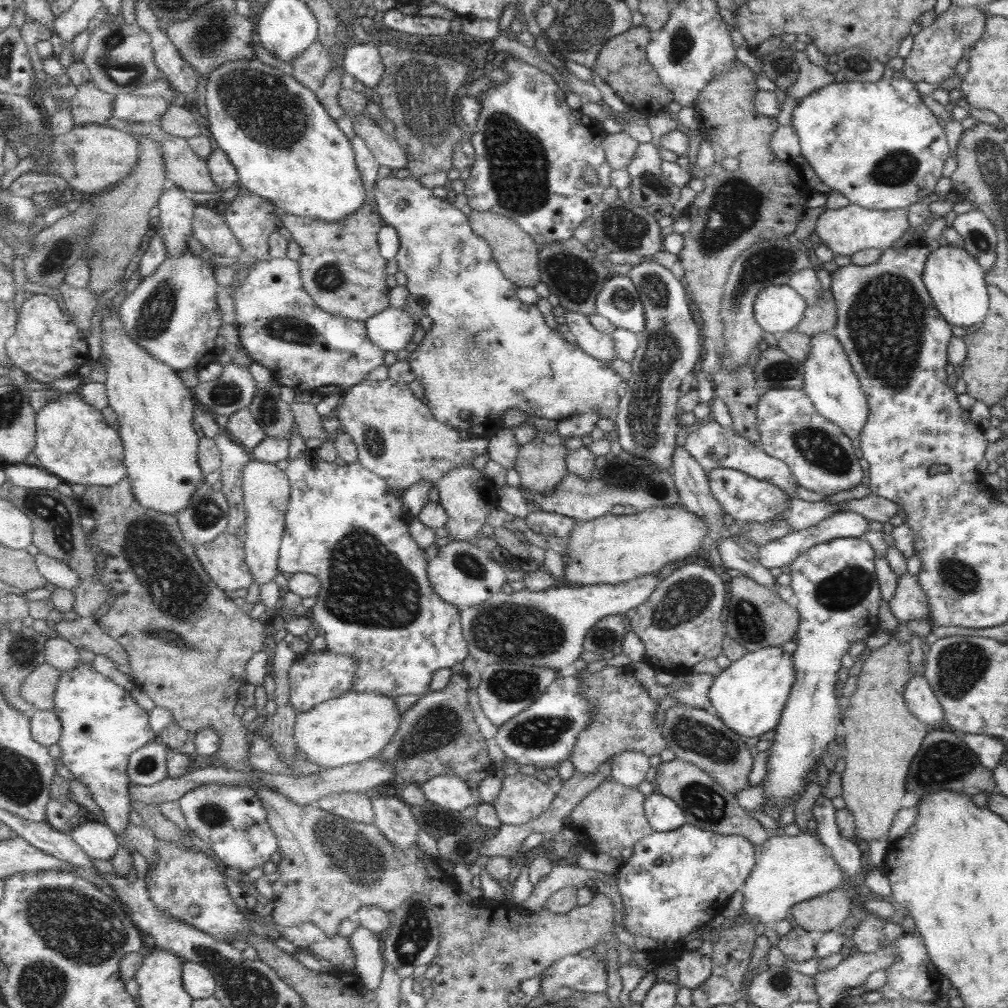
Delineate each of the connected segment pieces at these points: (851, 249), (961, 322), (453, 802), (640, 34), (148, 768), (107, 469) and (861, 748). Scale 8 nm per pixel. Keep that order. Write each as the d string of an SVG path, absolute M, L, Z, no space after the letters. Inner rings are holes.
M849 203L843 208L835 210L825 209L817 216L814 231L831 252L839 256L849 256L864 248L879 248L881 250L891 247L891 242L901 238L903 232L910 227L907 222L906 209L887 211L869 210Z
M946 245L933 251L928 249L921 278L937 312L950 326L966 329L981 322L987 314L988 294L984 271L964 248Z
M434 776L421 785L428 800L445 809L462 812L465 808L483 803L467 780L460 776Z
M645 25L630 28L627 32L609 40L598 54L594 72L601 75L613 90L630 106L647 116L664 111L674 101L674 94L660 79L648 58L648 47L653 32Z
M159 739L135 751L128 764L128 775L133 783L151 786L167 776L167 745Z
M61 393L57 401L47 404L39 411L36 425L34 454L39 460L39 464L43 464L55 476L62 478L63 482L110 487L121 483L128 476L124 456L125 449L118 430L108 425L102 412L82 400L80 394Z
M890 639L886 644L875 650L867 651L861 666L859 681L856 688L848 697L847 706L841 711L841 726L843 727L842 748L846 750L844 770L841 772L841 798L844 808L848 809L854 818L854 835L868 843L870 840L886 838L891 820L903 798L905 777L909 770L909 763L923 737L927 734L927 726L923 721L915 718L904 705L903 689L910 678L908 652L904 645L896 639Z

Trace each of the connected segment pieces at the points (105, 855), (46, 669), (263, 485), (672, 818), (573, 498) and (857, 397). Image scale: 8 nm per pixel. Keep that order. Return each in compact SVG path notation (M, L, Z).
M82 820L74 825L70 835L93 859L111 863L121 848L116 832L105 822Z
M47 662L39 664L35 672L22 682L20 690L22 698L38 709L53 711L55 708L55 693L59 679L63 676L53 665Z
M253 459L245 468L242 487L247 511L246 563L250 565L254 583L259 587L275 580L279 570L280 548L292 495L290 477L274 463Z
M665 794L647 795L645 809L647 820L650 820L651 826L657 832L677 830L687 823L683 809L673 798L669 798Z
M625 450L615 456L607 454L596 457L594 473L590 480L570 472L567 478L551 493L541 494L520 486L524 498L532 499L540 510L556 512L579 520L597 520L612 512L617 505L635 507L639 512L651 510L656 506L676 506L680 502L673 471L661 471L651 461L633 456Z
M817 332L811 336L810 349L802 363L804 371L801 390L813 404L814 410L835 424L847 439L857 439L868 416L867 400L851 370L847 355L833 332Z

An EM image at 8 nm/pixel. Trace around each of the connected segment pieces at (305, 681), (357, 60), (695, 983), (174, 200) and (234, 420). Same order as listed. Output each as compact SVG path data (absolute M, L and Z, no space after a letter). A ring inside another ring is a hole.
M328 649L322 653L305 651L298 655L289 674L289 680L291 680L290 706L299 713L309 712L318 704L339 698L354 688L354 678L358 674L359 661L356 656L338 654Z
M371 43L356 44L346 50L342 68L364 86L375 90L385 72L385 63Z
M697 950L683 952L680 957L677 957L674 965L680 986L691 990L699 988L700 984L709 978L712 967L710 957L701 955Z
M170 184L158 204L160 229L156 232L166 240L168 257L179 258L182 252L186 252L189 248L187 238L194 234L193 219L197 204L190 195L190 192Z
M248 408L235 412L229 418L226 432L249 451L268 437Z

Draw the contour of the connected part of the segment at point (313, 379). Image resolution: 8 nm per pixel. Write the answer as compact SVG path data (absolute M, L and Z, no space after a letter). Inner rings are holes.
M265 257L248 265L244 281L232 294L235 306L235 325L241 345L251 360L271 369L278 384L290 386L294 391L312 392L321 386L334 385L345 390L367 379L375 368L386 362L386 351L379 348L369 337L366 323L362 320L337 316L321 308L307 292L298 260Z

